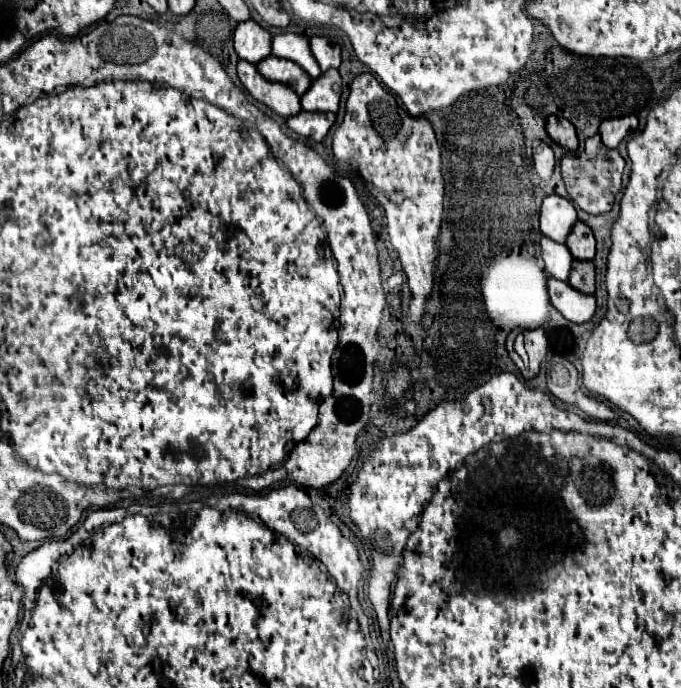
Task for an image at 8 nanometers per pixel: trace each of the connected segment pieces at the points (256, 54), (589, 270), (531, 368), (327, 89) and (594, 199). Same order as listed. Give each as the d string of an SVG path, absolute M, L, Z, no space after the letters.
M252 20L240 22L234 32L236 54L240 60L246 60L250 64L258 64L266 56L270 56L270 42L270 34Z
M574 260L568 282L572 284L572 288L580 290L582 294L594 294L596 292L596 286L594 286L594 264L592 262Z
M536 328L536 330L524 332L524 342L526 342L526 352L528 352L528 356L530 356L530 364L528 364L528 366L524 366L522 358L514 352L514 348L512 348L512 336L508 336L508 340L506 340L506 348L508 348L510 358L514 360L514 364L516 364L518 370L522 372L522 376L524 376L526 380L532 380L532 378L538 374L540 364L542 364L546 352L548 352L548 340L546 340L544 332L542 332L540 328Z
M338 70L324 72L312 82L308 92L302 96L302 110L306 112L338 112L340 102L340 74Z
M600 136L586 140L584 152L566 154L560 162L562 178L568 190L570 200L588 214L606 214L614 206L614 198L622 188L622 172L624 172L624 158L618 150L608 150Z

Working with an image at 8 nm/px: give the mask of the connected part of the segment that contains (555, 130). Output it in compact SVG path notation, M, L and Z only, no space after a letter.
M550 116L546 122L546 132L548 136L560 144L566 150L578 150L578 138L576 138L576 130L574 126L566 120L566 118L558 118L558 116Z

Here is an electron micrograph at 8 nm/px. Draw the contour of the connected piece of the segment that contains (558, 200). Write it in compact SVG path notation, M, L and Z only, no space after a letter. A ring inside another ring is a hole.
M556 194L544 198L540 212L540 230L544 236L564 244L576 220L578 220L576 208L572 206L570 200Z

